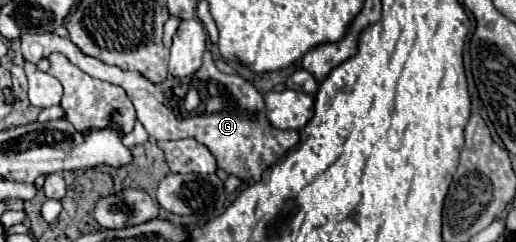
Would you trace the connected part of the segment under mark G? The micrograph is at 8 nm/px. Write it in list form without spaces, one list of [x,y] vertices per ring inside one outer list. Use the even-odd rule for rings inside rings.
[[[54,33],[22,35],[20,45],[22,45],[24,59],[30,63],[38,63],[42,57],[50,55],[52,51],[60,51],[88,75],[124,87],[126,95],[136,107],[138,121],[144,125],[150,137],[154,137],[156,141],[186,139],[186,137],[200,141],[212,151],[220,169],[224,169],[228,175],[236,175],[246,185],[258,183],[264,169],[274,165],[282,155],[286,155],[300,141],[298,131],[284,131],[272,127],[266,117],[264,97],[256,91],[256,87],[240,75],[222,73],[214,65],[210,51],[204,53],[204,63],[192,77],[184,77],[184,79],[168,77],[164,83],[154,85],[148,83],[140,73],[120,71],[118,67],[104,65],[98,59],[86,57],[84,53],[80,53],[80,49],[74,43],[70,43],[70,39],[56,37]],[[188,93],[198,95],[198,103],[194,99],[188,99]]]

